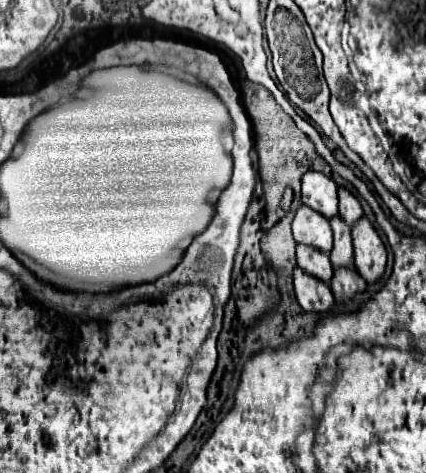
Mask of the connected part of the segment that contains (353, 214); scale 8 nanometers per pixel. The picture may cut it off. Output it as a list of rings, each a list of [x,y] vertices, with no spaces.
[[[339,187],[339,215],[349,223],[353,225],[361,215],[363,215],[363,209],[361,209],[361,203],[357,201],[357,197],[345,189],[345,187]]]

